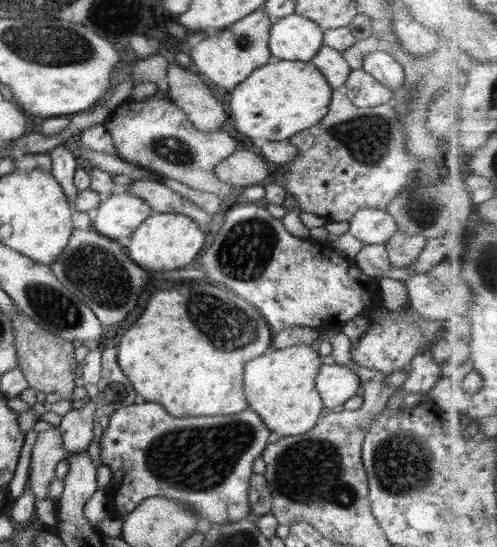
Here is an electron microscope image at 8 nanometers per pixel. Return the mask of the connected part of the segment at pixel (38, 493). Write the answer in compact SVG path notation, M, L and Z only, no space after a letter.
M57 427L39 432L32 448L32 462L30 463L29 478L26 484L26 488L30 489L38 500L49 497L48 485L56 479L54 470L58 463L66 459L66 457L67 451L65 450L61 433Z

